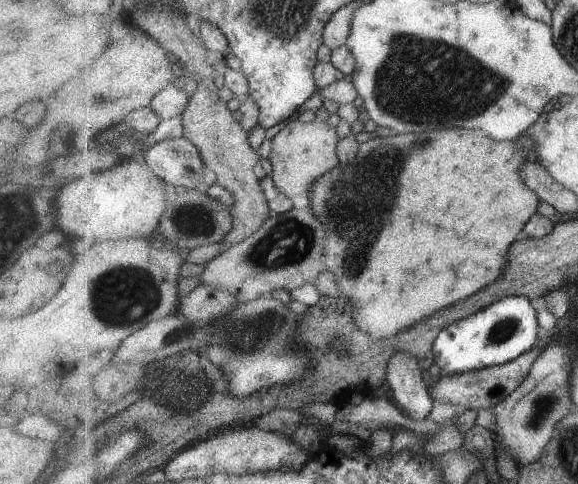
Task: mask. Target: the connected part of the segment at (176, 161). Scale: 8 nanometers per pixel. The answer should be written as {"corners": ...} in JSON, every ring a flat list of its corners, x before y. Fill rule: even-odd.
{"corners":[[183,135,156,142,145,153,144,161,167,183,190,189,204,188,207,165,198,146]]}

